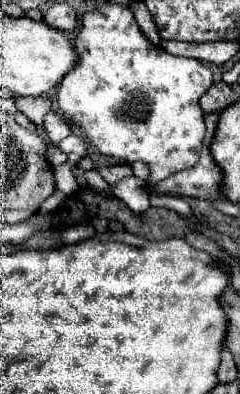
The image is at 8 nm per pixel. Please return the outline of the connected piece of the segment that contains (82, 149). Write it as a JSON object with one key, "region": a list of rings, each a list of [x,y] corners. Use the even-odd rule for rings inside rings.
{"region":[[[69,135],[67,139],[63,139],[59,143],[59,147],[69,155],[69,159],[65,163],[69,169],[73,169],[77,165],[77,161],[87,155],[87,149],[89,149],[89,145],[79,135]]]}

